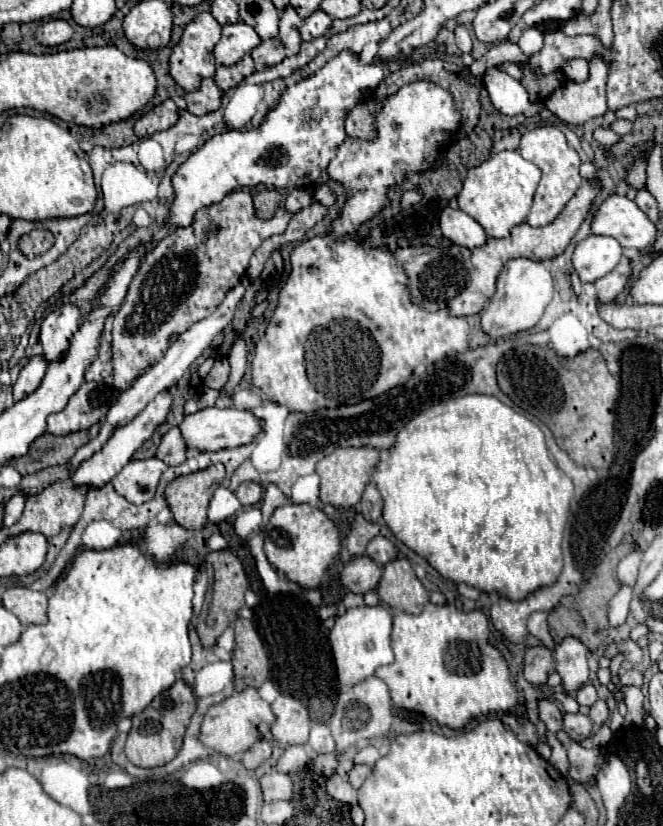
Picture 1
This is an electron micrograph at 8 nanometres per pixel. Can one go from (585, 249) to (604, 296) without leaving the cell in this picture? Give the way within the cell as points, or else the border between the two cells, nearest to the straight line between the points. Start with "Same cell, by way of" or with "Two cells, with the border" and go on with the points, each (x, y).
Two cells, with the border (593, 283), (595, 280), (609, 274), (627, 256)

